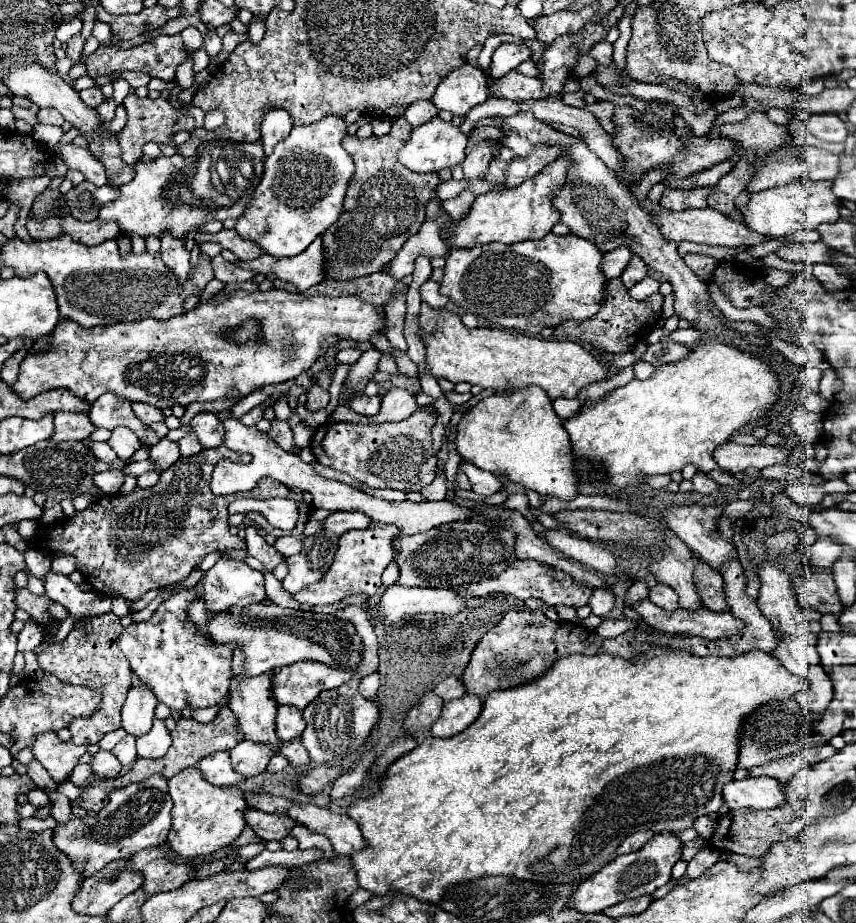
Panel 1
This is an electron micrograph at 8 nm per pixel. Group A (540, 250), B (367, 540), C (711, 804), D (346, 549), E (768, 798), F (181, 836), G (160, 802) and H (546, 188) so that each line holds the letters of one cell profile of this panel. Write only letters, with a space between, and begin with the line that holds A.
A
B D
C
E
F
G
H

